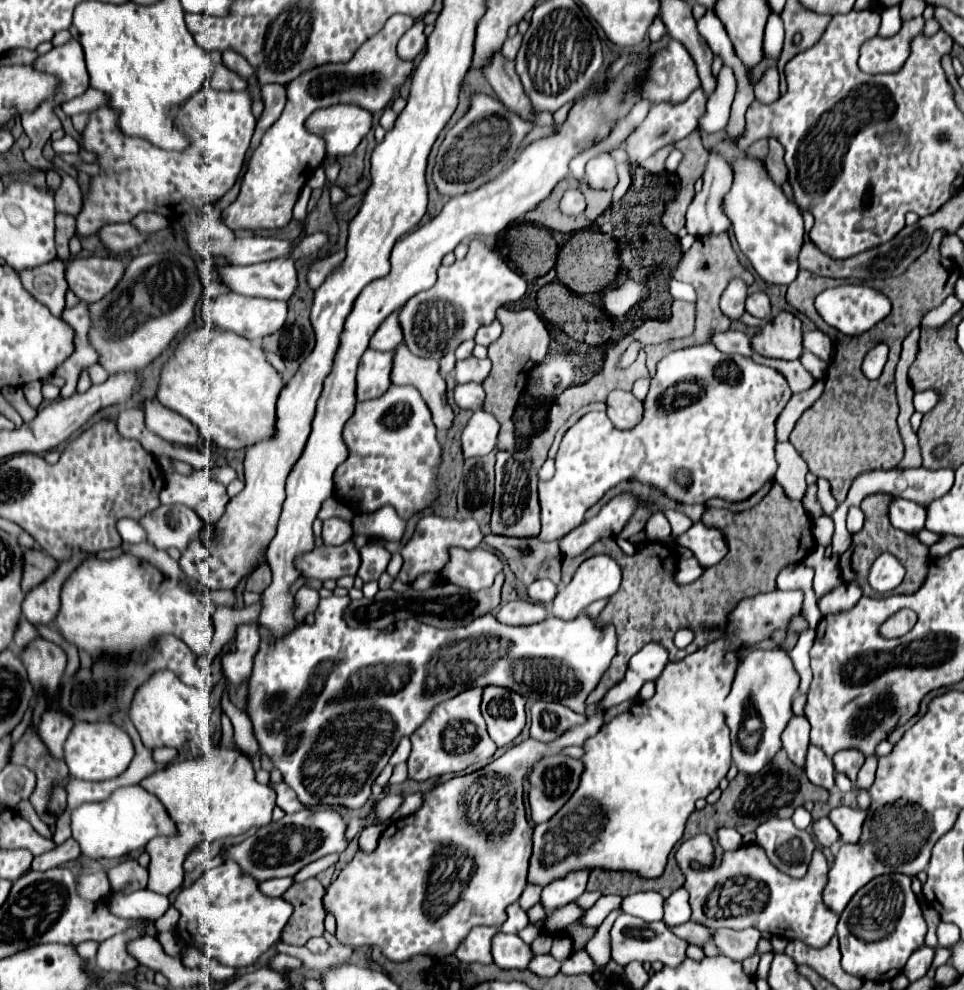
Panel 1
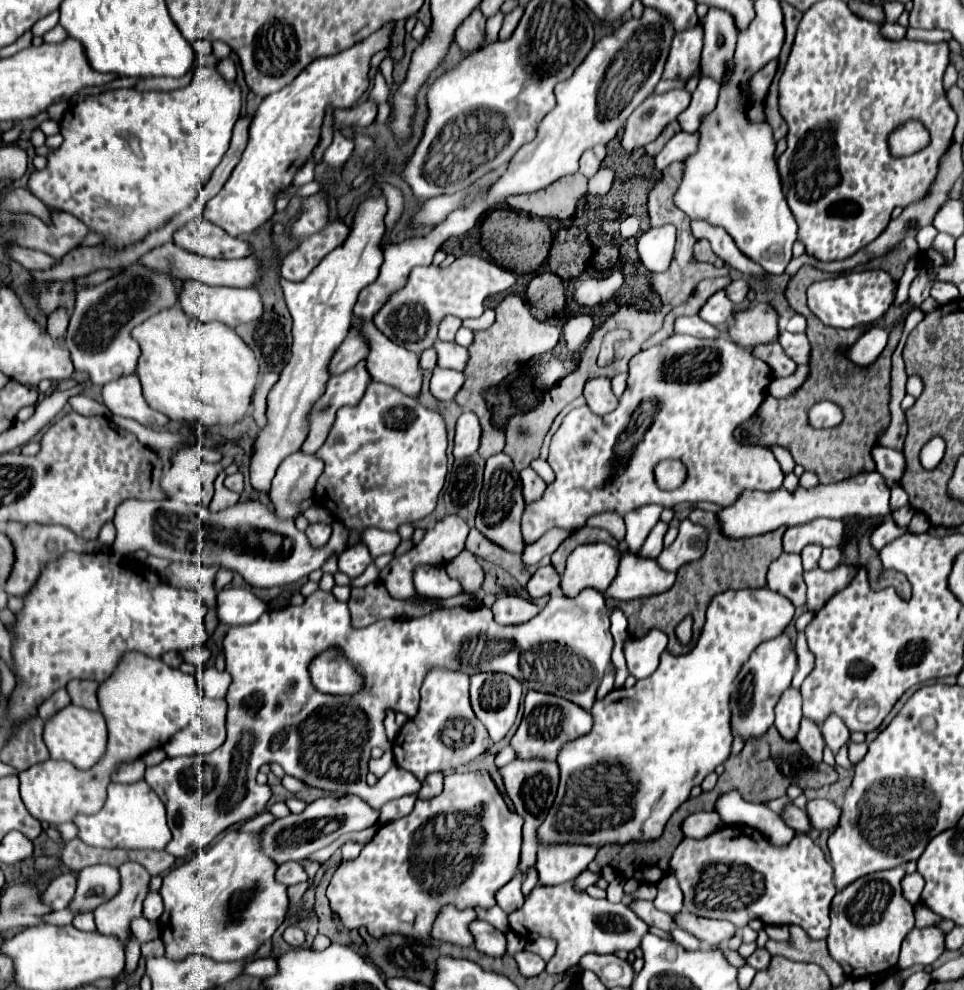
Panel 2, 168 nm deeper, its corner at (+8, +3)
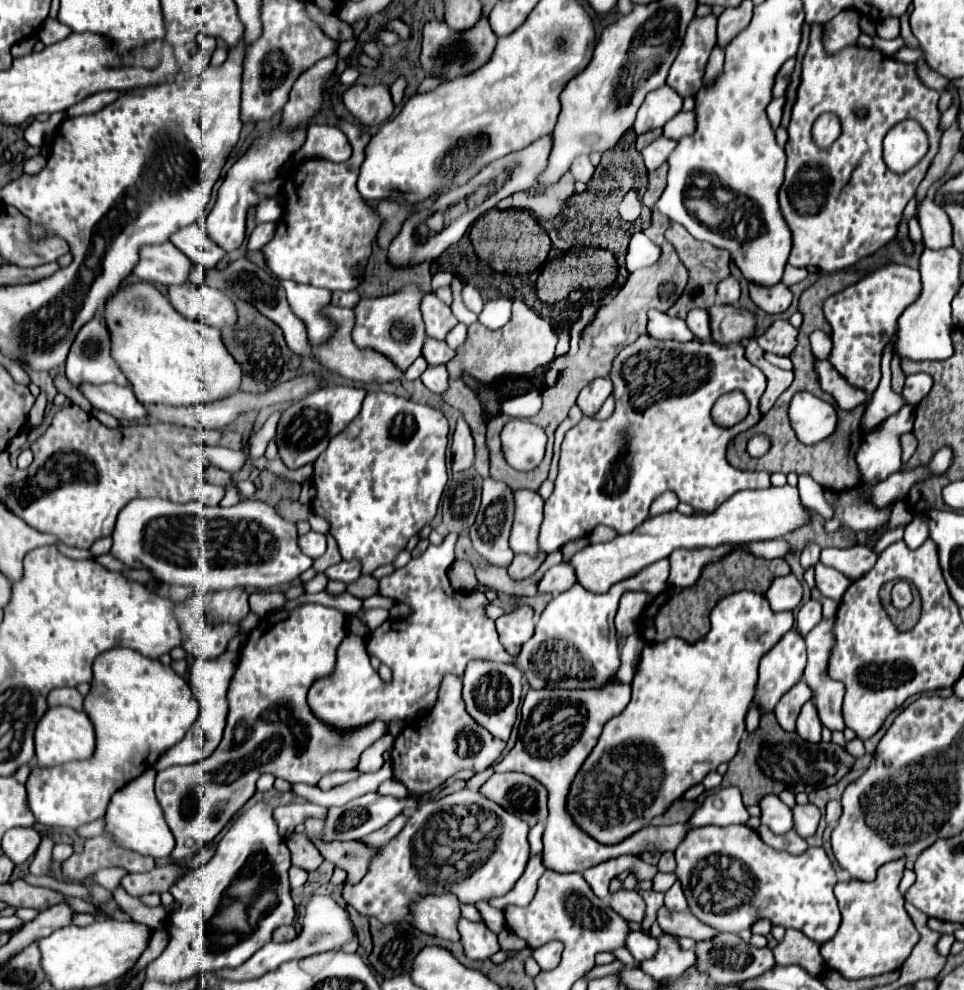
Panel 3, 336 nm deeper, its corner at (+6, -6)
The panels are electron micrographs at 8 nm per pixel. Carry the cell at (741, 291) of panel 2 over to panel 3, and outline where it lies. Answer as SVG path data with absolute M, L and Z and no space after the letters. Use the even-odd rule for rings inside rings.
M728 275L726 279L718 281L718 295L716 295L716 303L724 303L724 305L734 305L740 299L740 283Z

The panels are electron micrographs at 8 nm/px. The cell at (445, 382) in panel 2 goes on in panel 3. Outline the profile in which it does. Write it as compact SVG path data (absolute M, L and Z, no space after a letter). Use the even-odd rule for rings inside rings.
M428 365L420 379L422 379L422 383L424 383L430 391L434 391L434 393L438 393L438 395L442 395L442 391L446 391L448 373L446 373L446 367L444 367L444 365Z

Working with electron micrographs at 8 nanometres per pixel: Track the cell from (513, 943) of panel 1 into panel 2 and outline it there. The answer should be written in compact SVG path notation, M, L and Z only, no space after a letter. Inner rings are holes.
M474 920L472 936L476 940L476 950L480 950L488 956L494 956L494 958L502 958L506 954L506 936L492 924L488 924L484 920Z

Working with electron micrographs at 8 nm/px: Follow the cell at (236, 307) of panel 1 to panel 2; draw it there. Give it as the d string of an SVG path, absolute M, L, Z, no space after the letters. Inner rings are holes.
M186 280L180 292L180 306L188 316L194 316L200 322L222 322L230 328L236 328L240 324L256 322L260 320L264 306L262 296L256 290L244 290L244 288L212 288L194 280Z

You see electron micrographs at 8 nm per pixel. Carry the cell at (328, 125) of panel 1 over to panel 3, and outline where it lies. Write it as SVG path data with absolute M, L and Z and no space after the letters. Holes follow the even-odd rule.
M384 83L372 87L362 87L362 85L350 87L344 93L344 105L354 117L358 117L362 125L368 127L386 121L394 111L390 87Z

